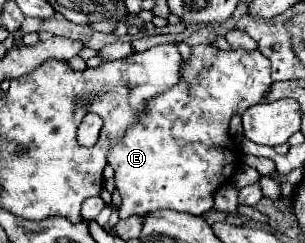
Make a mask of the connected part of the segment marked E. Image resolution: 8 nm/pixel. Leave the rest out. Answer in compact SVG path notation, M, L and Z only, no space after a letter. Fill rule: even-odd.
M195 45L193 59L183 63L183 79L171 91L153 99L145 113L139 117L127 135L115 143L111 155L107 157L109 165L115 169L115 185L121 193L119 215L137 215L137 213L153 213L159 209L185 211L191 215L205 215L213 207L215 191L227 183L239 169L239 151L235 141L229 137L229 121L235 113L243 113L251 105L257 105L267 87L271 87L271 63L269 59L253 49L253 51L215 51L211 45Z

